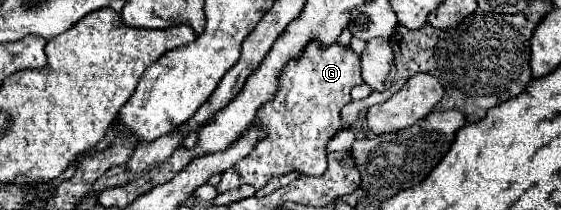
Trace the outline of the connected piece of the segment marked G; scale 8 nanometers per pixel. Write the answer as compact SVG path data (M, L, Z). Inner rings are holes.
M317 43L307 45L299 61L293 61L283 69L279 77L279 91L273 101L257 111L255 125L267 129L267 137L241 159L233 169L221 175L219 191L235 189L245 183L261 189L271 177L285 175L289 171L301 171L305 175L321 175L327 169L327 143L341 129L339 113L351 103L351 89L361 85L359 55L351 47L339 43L331 47L319 47Z

